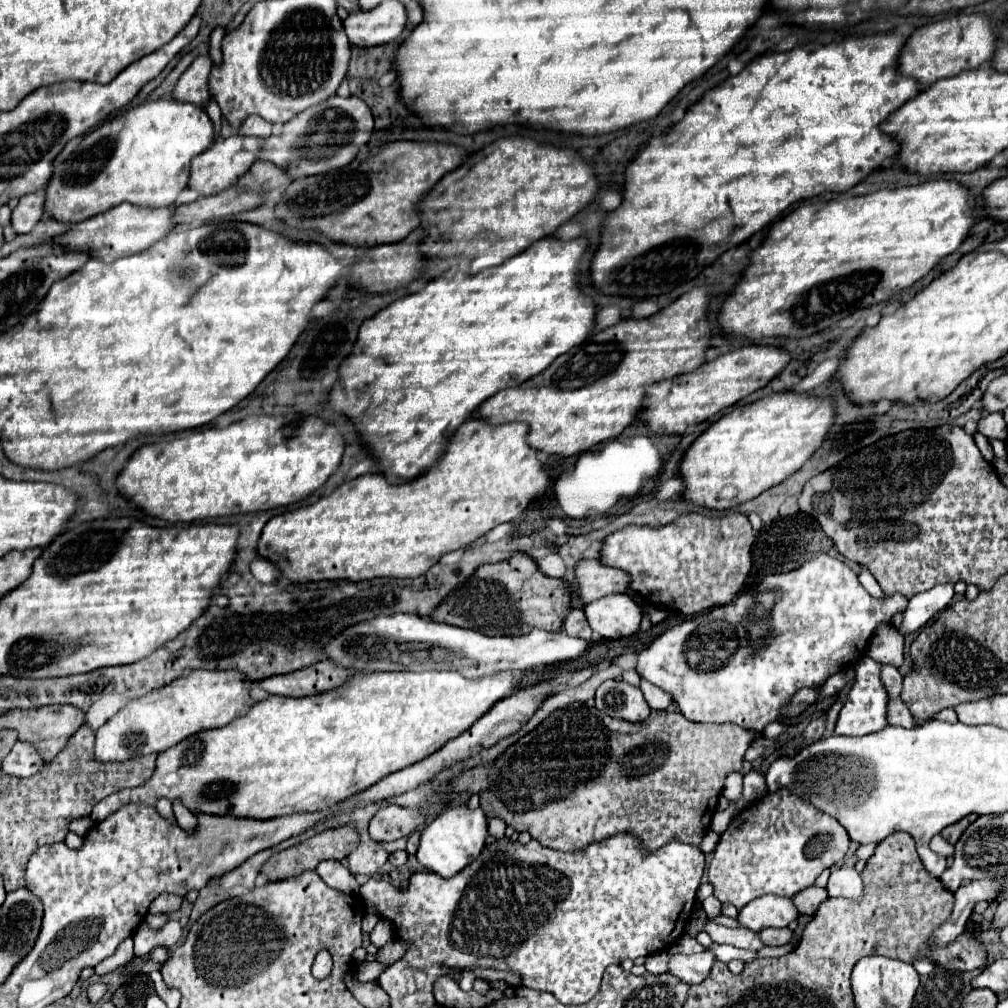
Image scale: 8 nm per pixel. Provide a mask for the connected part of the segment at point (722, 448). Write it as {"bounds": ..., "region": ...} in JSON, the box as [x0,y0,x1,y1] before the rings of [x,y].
{"bounds":[678,392,834,510],"region":[[[778,392],[742,408],[734,408],[730,414],[724,414],[720,420],[710,424],[684,452],[678,468],[678,476],[684,484],[682,498],[694,506],[706,506],[708,510],[728,510],[760,496],[764,490],[780,484],[800,470],[800,466],[820,448],[832,422],[834,406],[830,400],[820,400],[808,394]]]}

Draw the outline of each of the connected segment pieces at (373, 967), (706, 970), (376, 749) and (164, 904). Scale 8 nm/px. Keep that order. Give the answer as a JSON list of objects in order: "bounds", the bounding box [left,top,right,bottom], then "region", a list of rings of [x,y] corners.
[{"bounds":[356,962,386,982],"region":[[[364,962],[364,964],[360,966],[360,972],[358,972],[356,980],[358,980],[358,982],[372,982],[372,980],[376,980],[376,978],[380,976],[380,972],[382,972],[384,968],[386,968],[386,966],[384,966],[384,964],[378,964],[378,962]]]},{"bounds":[668,950,716,984],"region":[[[704,950],[700,954],[690,954],[690,956],[670,954],[668,972],[686,984],[700,984],[710,974],[714,962],[716,962],[716,956],[710,950]]]},{"bounds":[92,672,524,822],"region":[[[372,672],[372,674],[358,674],[356,678],[352,678],[346,686],[336,688],[328,694],[316,694],[316,696],[306,696],[306,698],[286,698],[286,696],[270,696],[264,702],[258,702],[250,708],[250,712],[242,718],[234,718],[230,724],[222,726],[222,728],[214,728],[214,730],[202,730],[186,740],[182,740],[180,744],[164,750],[162,754],[158,754],[156,758],[156,770],[152,774],[152,778],[148,782],[144,782],[142,786],[136,788],[124,788],[116,794],[110,794],[108,798],[100,800],[94,808],[92,808],[92,820],[94,822],[104,822],[108,818],[108,814],[114,814],[116,810],[122,808],[122,804],[146,804],[146,806],[156,806],[156,802],[160,798],[168,798],[170,802],[174,802],[174,798],[182,798],[182,804],[194,812],[194,814],[218,814],[218,816],[234,816],[234,818],[254,818],[254,820],[270,820],[270,818],[278,818],[278,816],[290,816],[296,812],[326,812],[332,810],[338,802],[344,802],[346,798],[360,794],[362,790],[374,786],[378,780],[382,780],[384,776],[398,772],[410,764],[420,762],[422,758],[434,754],[436,750],[440,750],[448,740],[458,738],[464,730],[468,730],[480,716],[484,716],[498,700],[506,698],[508,694],[512,694],[512,690],[516,688],[516,684],[520,682],[520,678],[524,676],[524,672],[502,672],[502,674],[494,674],[494,676],[484,676],[478,680],[468,680],[458,672]]]},{"bounds":[150,894,176,912],"region":[[[160,894],[152,904],[150,904],[150,912],[168,912],[172,910],[172,900],[176,894]]]}]

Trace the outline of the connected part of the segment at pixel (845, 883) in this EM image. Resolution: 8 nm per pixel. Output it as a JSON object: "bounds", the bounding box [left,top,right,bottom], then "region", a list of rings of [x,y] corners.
{"bounds":[826,866,862,900],"region":[[[840,866],[830,874],[826,890],[830,898],[860,900],[862,898],[862,878],[854,870],[854,866]]]}

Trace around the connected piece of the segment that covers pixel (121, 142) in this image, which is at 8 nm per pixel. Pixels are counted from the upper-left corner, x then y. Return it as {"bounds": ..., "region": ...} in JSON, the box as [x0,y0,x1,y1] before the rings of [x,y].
{"bounds":[46,98,214,224],"region":[[[160,98],[154,102],[134,106],[126,112],[126,116],[112,118],[102,126],[94,128],[92,132],[88,132],[78,144],[78,148],[70,154],[70,158],[54,168],[52,178],[46,186],[46,212],[50,218],[58,222],[76,224],[100,212],[106,212],[122,202],[150,208],[172,206],[176,196],[188,184],[190,160],[198,156],[202,150],[210,148],[212,142],[214,142],[214,126],[208,120],[206,110],[200,106],[182,104],[172,98]]]}

